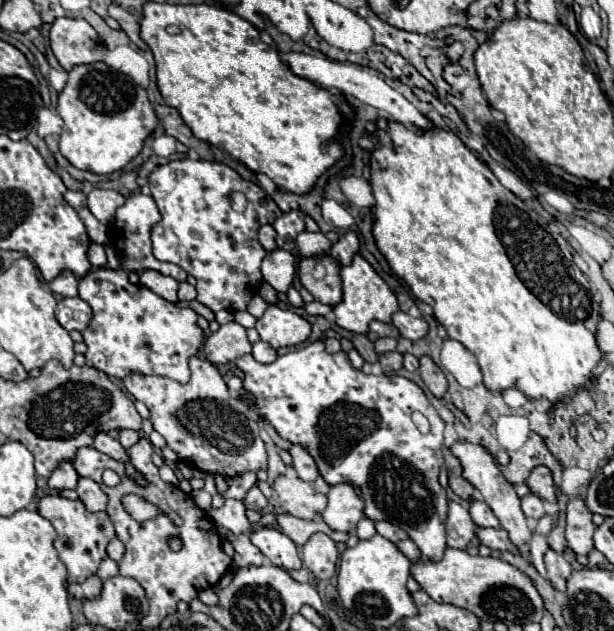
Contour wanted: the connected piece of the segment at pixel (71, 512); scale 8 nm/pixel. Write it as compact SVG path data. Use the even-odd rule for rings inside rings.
M48 494L48 496L40 498L38 512L46 520L50 520L50 524L58 532L54 548L58 550L60 560L68 568L68 582L82 584L86 578L94 576L100 562L104 558L108 558L106 546L110 544L110 540L116 538L114 522L110 520L108 512L88 512L86 506L82 504L82 500L68 500L60 494Z

